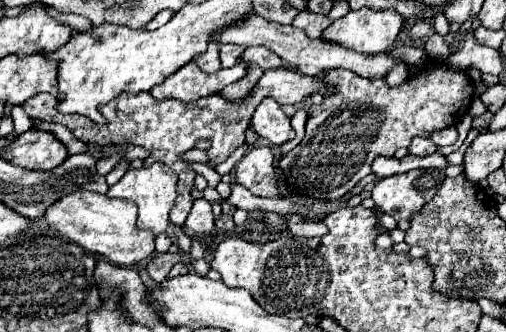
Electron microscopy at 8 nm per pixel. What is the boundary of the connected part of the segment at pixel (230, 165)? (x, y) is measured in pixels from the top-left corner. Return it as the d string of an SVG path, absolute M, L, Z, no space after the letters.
M245 143L243 146L237 148L224 162L214 167L220 175L229 174L236 166L244 154L247 152L248 145Z

